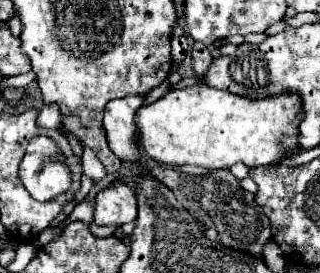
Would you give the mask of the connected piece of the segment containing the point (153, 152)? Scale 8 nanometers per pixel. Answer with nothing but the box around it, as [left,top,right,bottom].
[136,84,302,170]

